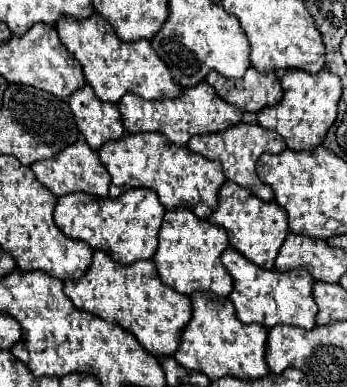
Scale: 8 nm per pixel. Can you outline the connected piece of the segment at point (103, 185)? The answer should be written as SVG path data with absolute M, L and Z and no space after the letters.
M79 141L79 143L71 145L69 149L63 149L53 159L37 161L31 169L37 177L37 181L41 181L41 185L51 189L55 193L55 197L63 197L69 193L85 193L91 197L105 199L107 191L109 191L109 183L111 183L109 173L105 171L105 167L101 165L101 161L97 157L97 151L93 151L85 141Z

